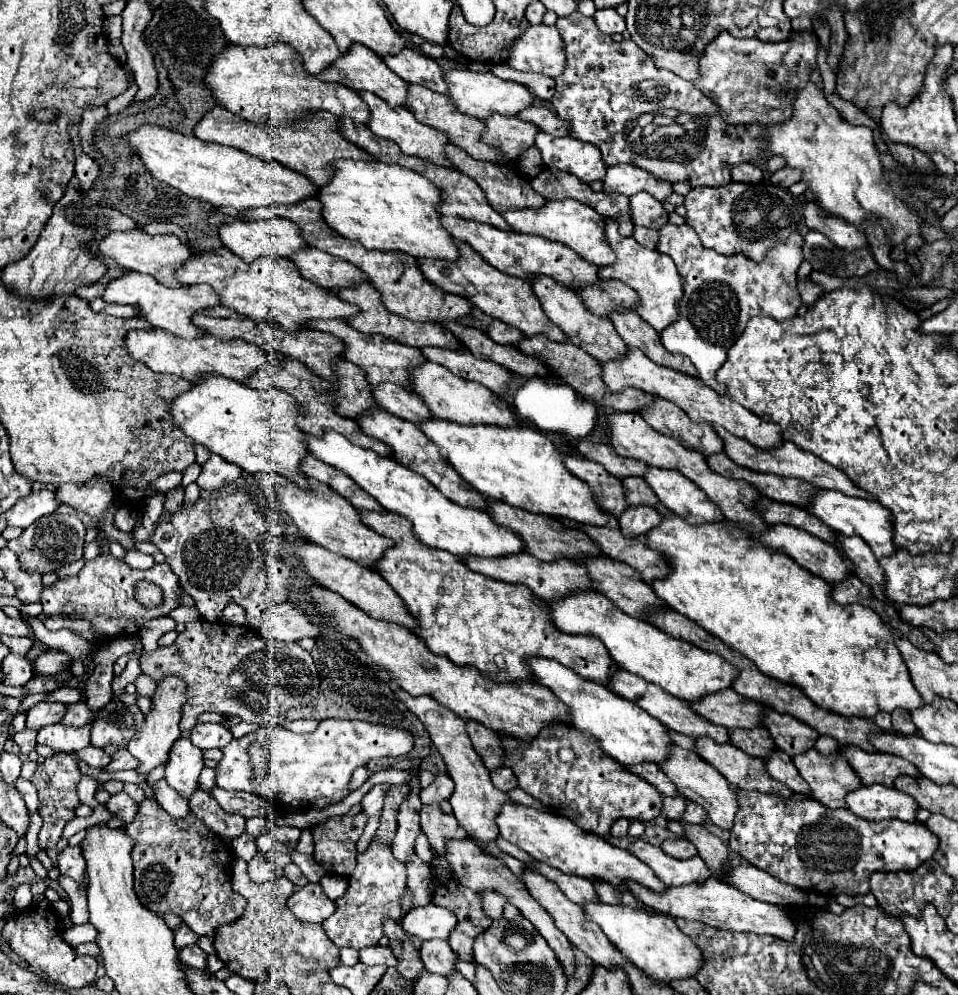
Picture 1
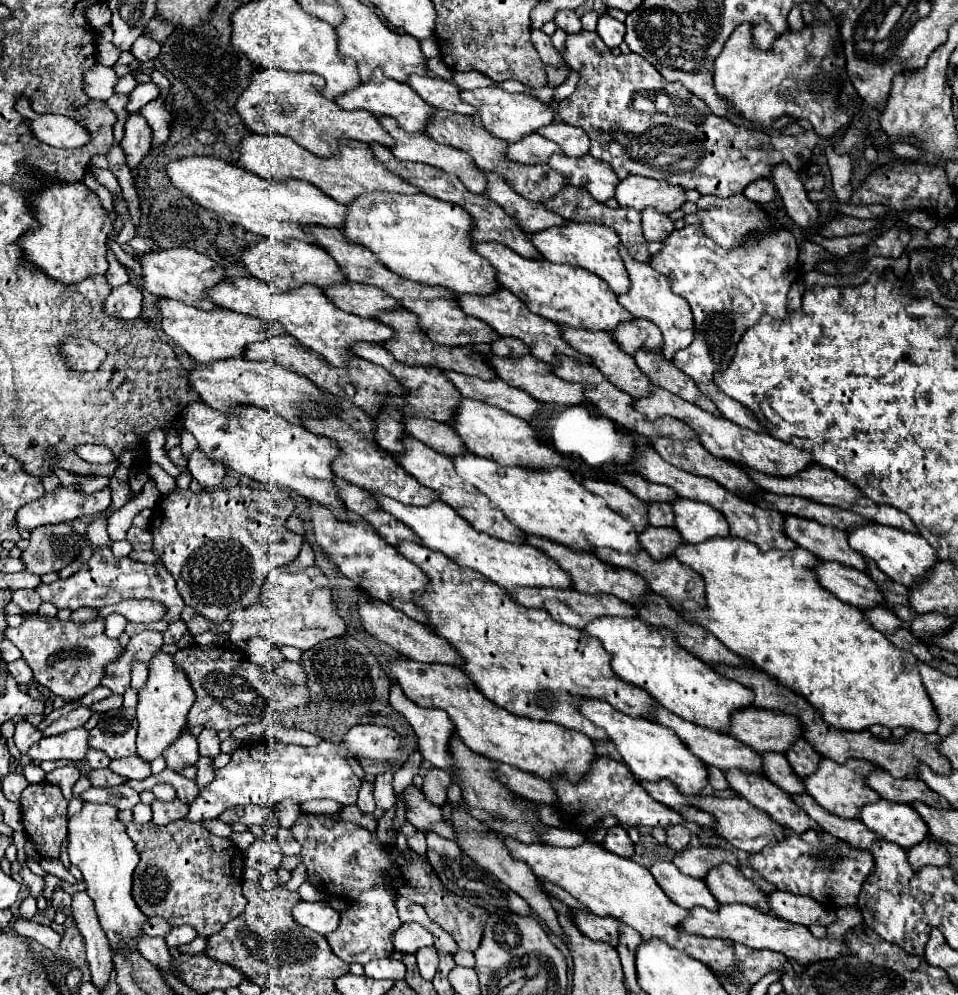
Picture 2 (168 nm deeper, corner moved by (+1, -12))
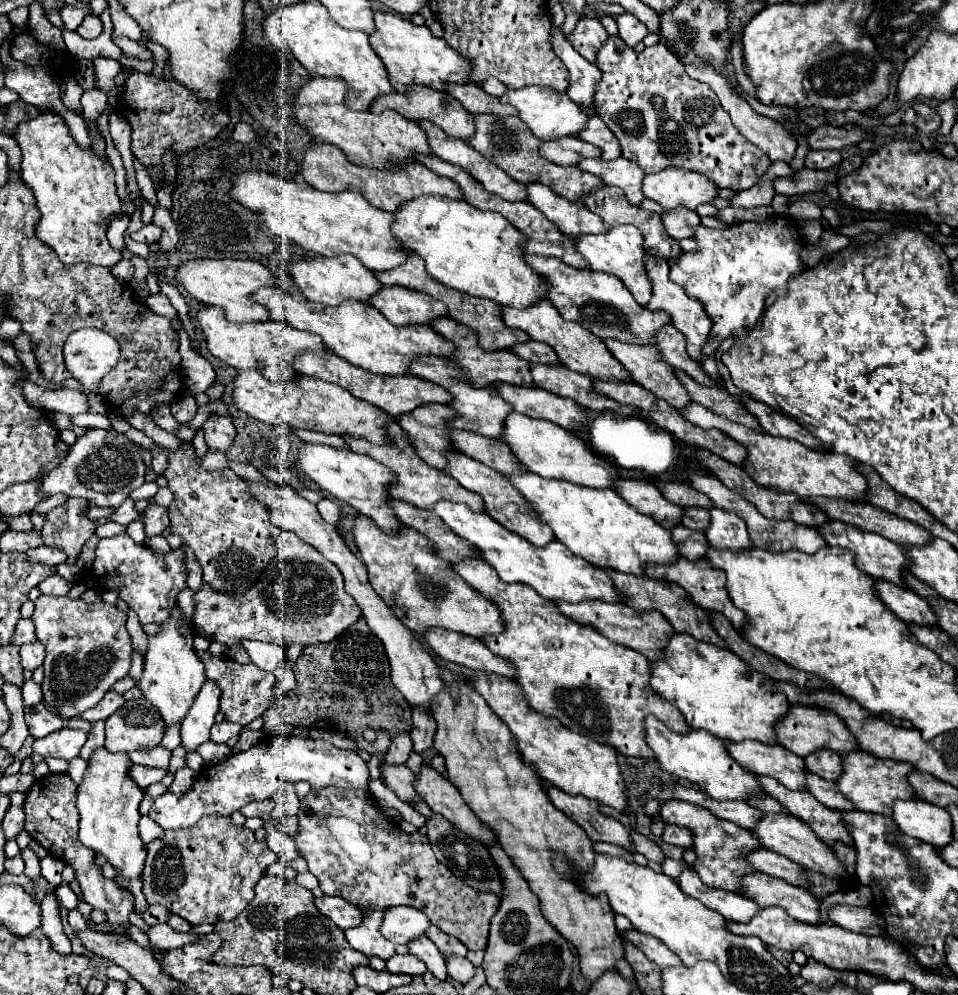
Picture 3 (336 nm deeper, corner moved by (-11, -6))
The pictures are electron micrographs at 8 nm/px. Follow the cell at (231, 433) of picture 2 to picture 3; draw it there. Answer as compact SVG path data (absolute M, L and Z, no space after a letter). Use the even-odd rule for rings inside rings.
M304 444L298 466L324 492L328 492L336 500L350 504L360 514L372 518L384 532L396 534L402 528L396 516L392 516L392 508L388 508L388 500L392 500L388 496L388 484L392 484L392 472L388 472L384 464L378 464L370 456L356 454L350 450L336 450L336 448L322 446L322 444Z

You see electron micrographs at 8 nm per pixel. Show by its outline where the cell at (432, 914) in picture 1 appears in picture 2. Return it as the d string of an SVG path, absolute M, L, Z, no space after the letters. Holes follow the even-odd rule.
M410 922L410 924L402 924L394 932L392 942L394 942L394 948L398 952L416 952L420 948L434 946L434 936L424 926Z

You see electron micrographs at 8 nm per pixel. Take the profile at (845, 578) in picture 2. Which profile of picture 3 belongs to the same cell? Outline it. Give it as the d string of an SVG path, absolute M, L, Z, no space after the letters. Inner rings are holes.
M876 580L876 592L880 600L906 624L918 624L918 626L936 626L936 614L932 612L930 604L920 598L912 590L904 590L902 586Z

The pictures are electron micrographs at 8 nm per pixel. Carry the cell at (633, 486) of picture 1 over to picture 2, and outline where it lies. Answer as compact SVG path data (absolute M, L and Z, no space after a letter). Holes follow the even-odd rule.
M648 502L648 522L650 526L672 526L674 512L666 502Z

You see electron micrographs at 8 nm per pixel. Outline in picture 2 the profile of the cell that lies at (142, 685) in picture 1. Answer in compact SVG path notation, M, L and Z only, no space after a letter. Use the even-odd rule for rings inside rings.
M134 662L132 666L132 688L134 690L140 690L144 684L146 684L146 678L148 678L148 666L144 666L142 662Z

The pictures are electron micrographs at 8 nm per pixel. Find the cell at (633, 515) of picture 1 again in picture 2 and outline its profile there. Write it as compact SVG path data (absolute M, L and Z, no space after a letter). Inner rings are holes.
M648 526L644 532L640 532L638 540L640 540L640 546L654 560L664 560L664 558L672 556L674 548L682 542L676 528L652 528L652 526Z

